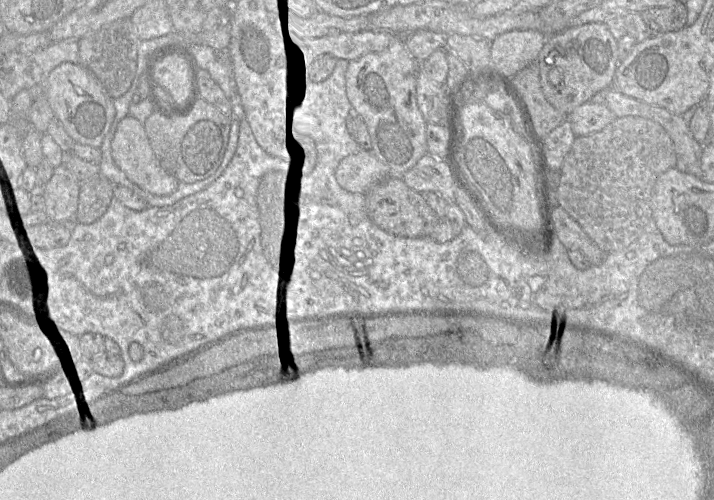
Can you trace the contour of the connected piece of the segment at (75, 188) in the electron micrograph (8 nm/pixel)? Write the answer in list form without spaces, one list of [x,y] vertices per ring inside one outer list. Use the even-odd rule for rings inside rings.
[[[65,164],[54,168],[43,192],[46,215],[51,221],[60,223],[75,220],[80,185]]]

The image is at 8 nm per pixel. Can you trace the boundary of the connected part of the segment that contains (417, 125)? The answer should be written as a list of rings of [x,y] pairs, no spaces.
[[[395,35],[385,50],[350,60],[345,73],[347,97],[367,125],[370,151],[389,168],[390,176],[402,177],[428,153],[427,122],[416,98],[420,69],[421,62],[408,51],[403,36]]]

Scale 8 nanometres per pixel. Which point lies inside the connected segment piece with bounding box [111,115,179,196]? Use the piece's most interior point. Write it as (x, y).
(131, 151)

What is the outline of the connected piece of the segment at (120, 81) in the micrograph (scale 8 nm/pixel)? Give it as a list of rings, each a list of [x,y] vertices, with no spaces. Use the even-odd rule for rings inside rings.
[[[130,18],[116,20],[80,38],[79,64],[99,79],[112,99],[119,98],[127,92],[135,78],[140,41]]]

